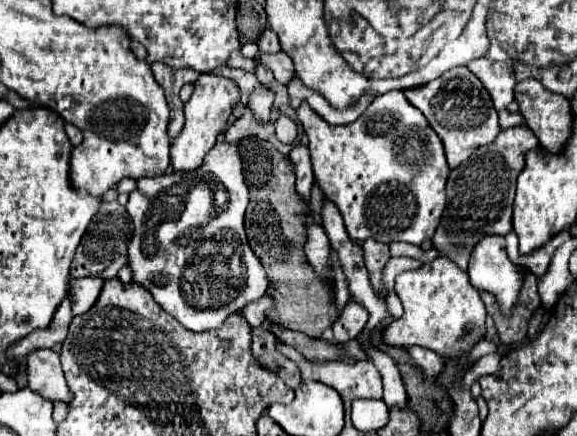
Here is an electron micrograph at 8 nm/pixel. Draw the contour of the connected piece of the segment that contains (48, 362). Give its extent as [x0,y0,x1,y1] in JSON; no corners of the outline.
[27,350,73,404]

